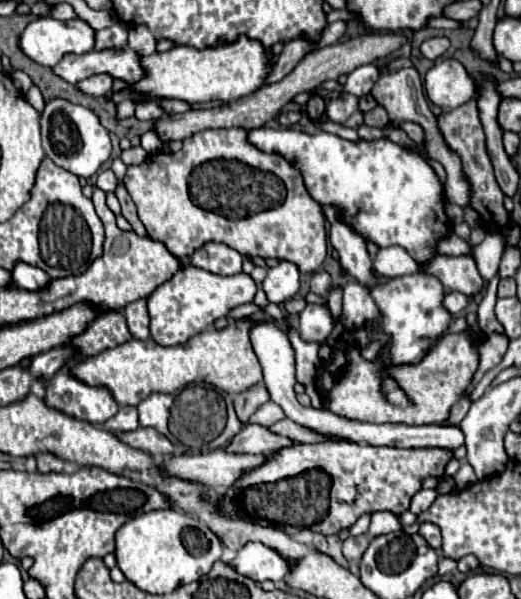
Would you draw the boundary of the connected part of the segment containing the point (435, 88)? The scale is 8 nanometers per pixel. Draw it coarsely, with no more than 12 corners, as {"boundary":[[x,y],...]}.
{"boundary":[[456,58],[426,72],[426,94],[452,110],[474,98],[476,82]]}

